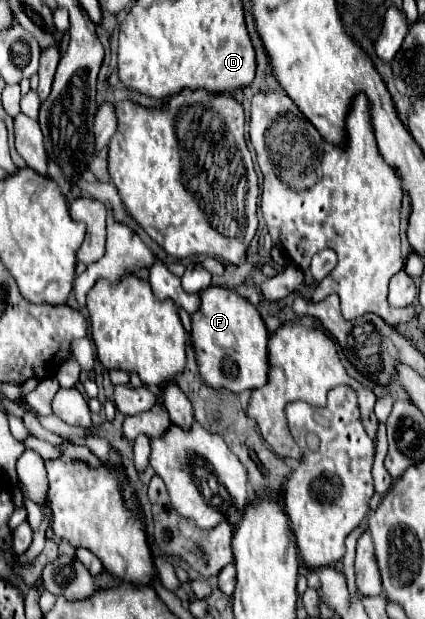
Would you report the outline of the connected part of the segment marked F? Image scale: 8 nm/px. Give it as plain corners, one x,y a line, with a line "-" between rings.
207,287
201,291
201,307
191,317
195,355
205,383
225,387
233,393
251,391
267,383
269,377
269,333
257,311
247,299
225,287

